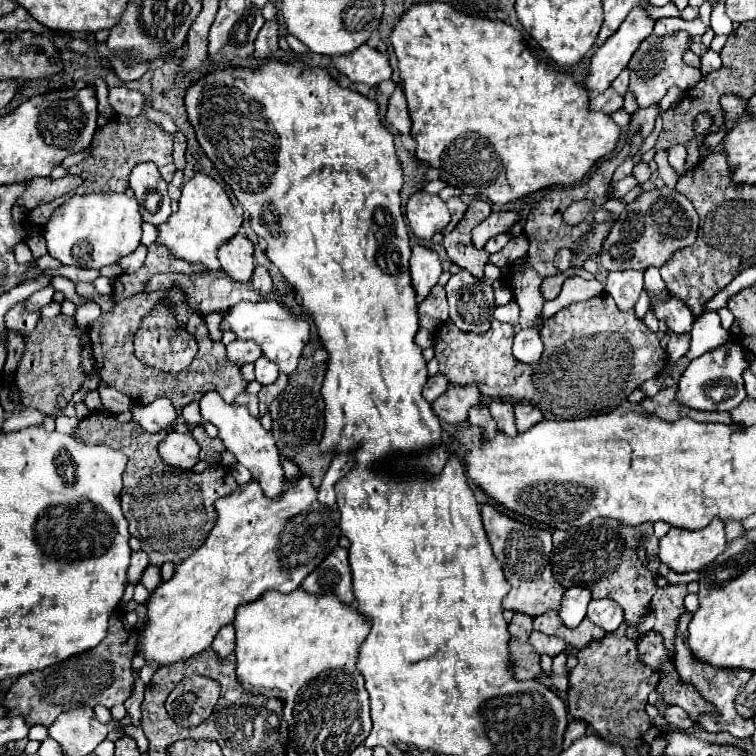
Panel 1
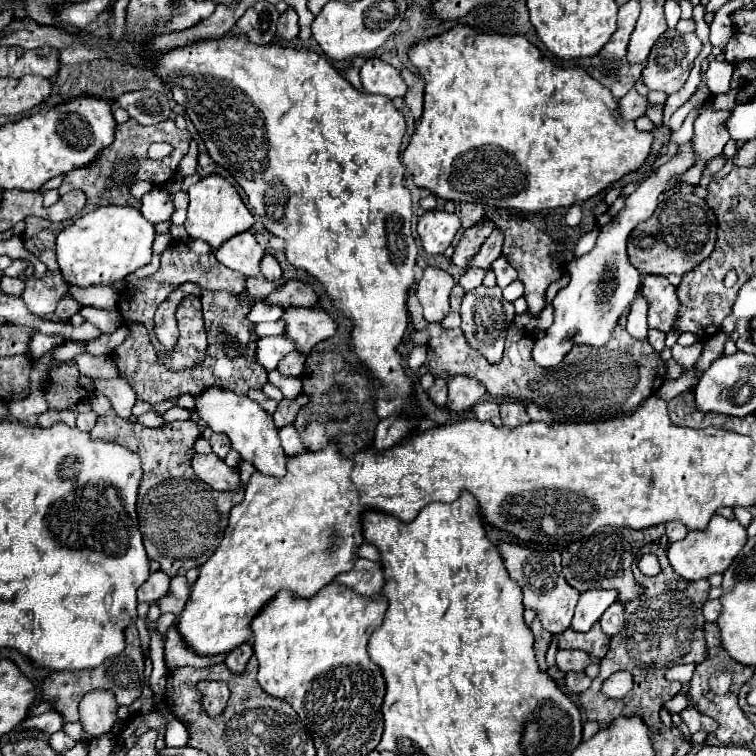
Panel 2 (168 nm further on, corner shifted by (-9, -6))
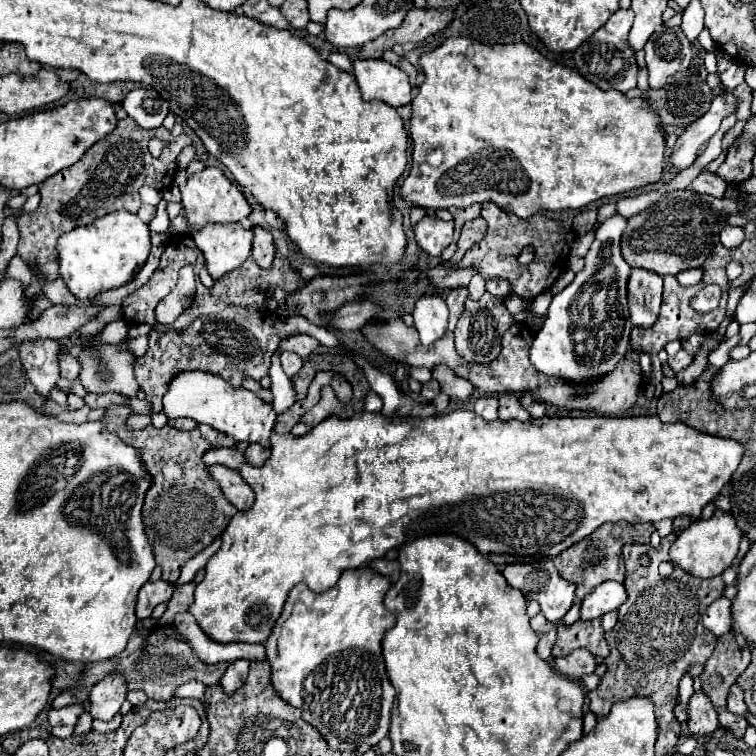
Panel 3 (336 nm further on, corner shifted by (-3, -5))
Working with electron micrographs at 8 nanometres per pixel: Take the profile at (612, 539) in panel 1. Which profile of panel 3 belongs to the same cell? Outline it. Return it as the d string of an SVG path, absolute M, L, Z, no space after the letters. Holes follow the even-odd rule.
M625 522L617 524L603 524L599 526L589 538L577 542L571 546L571 550L563 550L563 554L555 556L555 566L567 582L573 582L577 586L577 596L583 598L589 594L597 584L605 580L623 582L625 580L625 562L623 562L623 546L625 544L643 544L649 542L649 536L655 532L653 524L637 524L629 526Z

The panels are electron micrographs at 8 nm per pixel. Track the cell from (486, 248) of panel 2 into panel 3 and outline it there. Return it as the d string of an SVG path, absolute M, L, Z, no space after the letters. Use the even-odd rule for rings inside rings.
M439 264L433 270L429 270L427 276L439 288L459 288L459 286L469 284L469 280L475 276L475 270L467 270L467 268L461 268L461 266L459 266L459 270L447 270L447 266Z

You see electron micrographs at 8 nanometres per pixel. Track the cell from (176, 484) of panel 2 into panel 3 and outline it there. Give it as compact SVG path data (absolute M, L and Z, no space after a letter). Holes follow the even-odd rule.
M113 404L107 408L101 422L125 444L139 448L141 460L153 478L153 484L145 494L143 524L147 540L153 546L155 562L163 568L163 580L173 584L179 578L181 566L215 542L215 538L225 530L229 518L237 512L237 508L223 496L219 484L209 478L207 466L201 462L201 456L205 450L211 448L211 444L201 438L197 428L177 430L173 426L147 426L143 430L131 432L125 428L127 414L129 406Z

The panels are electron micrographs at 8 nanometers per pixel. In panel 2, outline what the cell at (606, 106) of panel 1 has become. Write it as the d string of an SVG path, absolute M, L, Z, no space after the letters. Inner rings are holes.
M631 89L621 101L619 101L619 107L621 107L621 117L623 119L629 119L629 121L635 121L639 117L643 117L647 113L647 107L649 107L649 101L647 97L639 95L635 89Z

